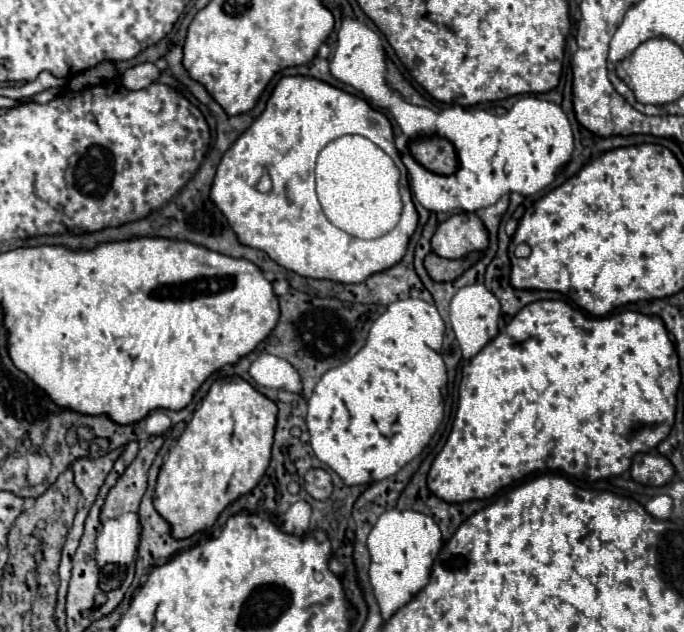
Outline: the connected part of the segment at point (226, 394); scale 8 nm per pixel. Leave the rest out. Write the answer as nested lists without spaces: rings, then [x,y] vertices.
[[[244,378],[214,380],[178,444],[170,448],[156,480],[154,508],[170,522],[174,538],[206,530],[230,502],[258,484],[270,464],[276,412],[276,404]]]

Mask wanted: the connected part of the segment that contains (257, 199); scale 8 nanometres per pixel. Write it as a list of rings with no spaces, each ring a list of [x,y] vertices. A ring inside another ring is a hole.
[[[286,76],[276,84],[266,110],[222,156],[210,198],[222,210],[242,244],[264,250],[274,262],[300,276],[326,278],[344,284],[364,282],[368,276],[396,266],[404,258],[410,236],[418,226],[418,212],[410,198],[408,174],[394,146],[390,120],[364,98],[310,76]],[[342,134],[366,136],[402,170],[400,190],[404,198],[404,212],[398,226],[382,238],[360,240],[342,232],[330,224],[316,198],[316,156],[330,140],[336,140]],[[264,168],[272,174],[274,184],[268,194],[256,192],[254,188]]]

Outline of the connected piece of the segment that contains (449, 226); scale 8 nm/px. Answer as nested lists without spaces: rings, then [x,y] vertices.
[[[474,212],[450,216],[432,236],[432,250],[442,258],[462,258],[468,252],[486,248],[488,230]]]

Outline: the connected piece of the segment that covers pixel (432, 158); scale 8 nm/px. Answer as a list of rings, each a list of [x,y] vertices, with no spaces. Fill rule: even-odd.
[[[440,136],[420,138],[420,140],[412,142],[410,152],[426,170],[430,170],[434,174],[450,176],[458,168],[456,150],[446,138],[440,138]]]

